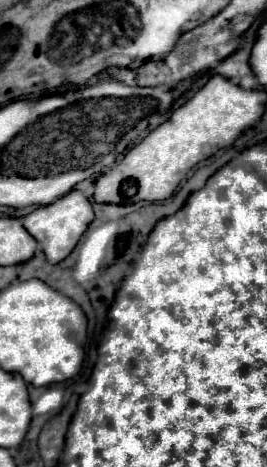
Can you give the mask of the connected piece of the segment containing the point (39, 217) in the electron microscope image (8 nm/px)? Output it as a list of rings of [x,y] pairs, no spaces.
[[[71,190],[69,194],[61,196],[53,204],[41,206],[41,208],[33,210],[29,216],[23,216],[21,224],[37,240],[47,262],[57,264],[69,256],[69,252],[75,248],[75,244],[79,242],[81,234],[87,230],[91,220],[93,220],[93,208],[91,208],[89,200],[79,190]]]

